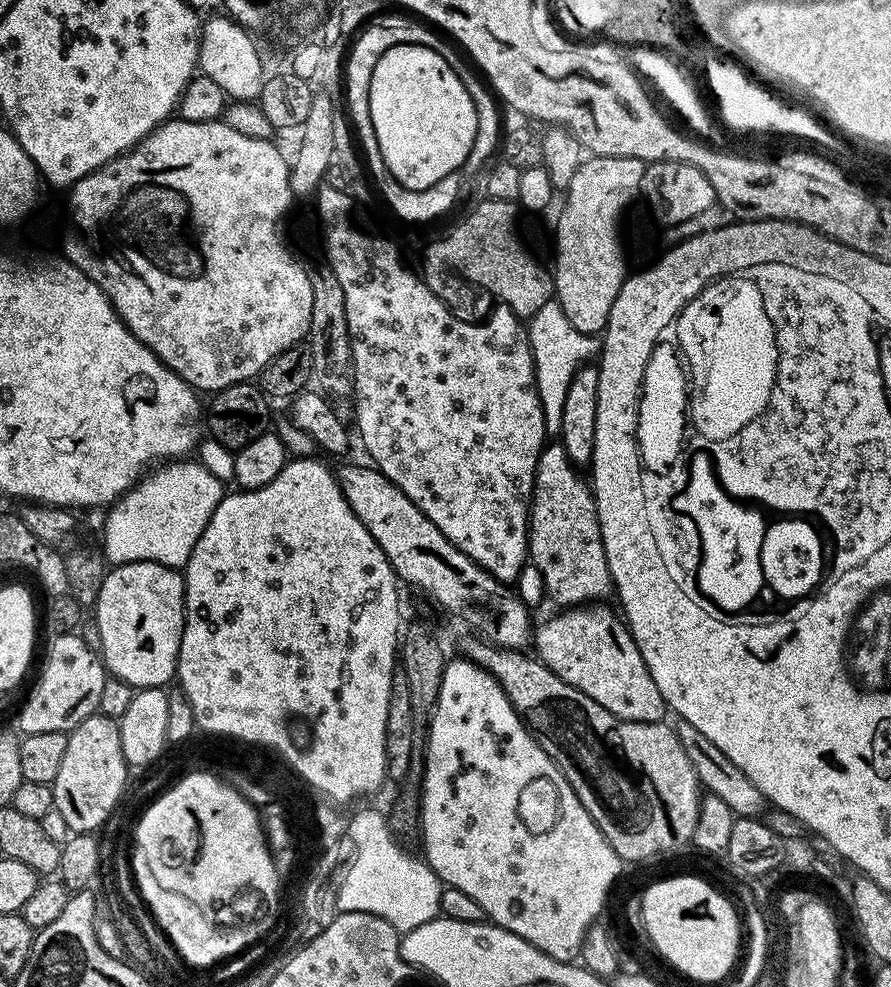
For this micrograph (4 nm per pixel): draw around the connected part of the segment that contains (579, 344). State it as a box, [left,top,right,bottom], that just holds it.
[526,298,602,438]

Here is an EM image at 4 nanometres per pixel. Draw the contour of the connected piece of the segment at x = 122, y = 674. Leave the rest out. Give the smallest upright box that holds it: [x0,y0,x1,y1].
[94,560,184,690]

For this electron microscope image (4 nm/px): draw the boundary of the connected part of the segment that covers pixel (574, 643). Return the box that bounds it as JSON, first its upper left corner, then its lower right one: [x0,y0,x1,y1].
[534,602,666,724]

